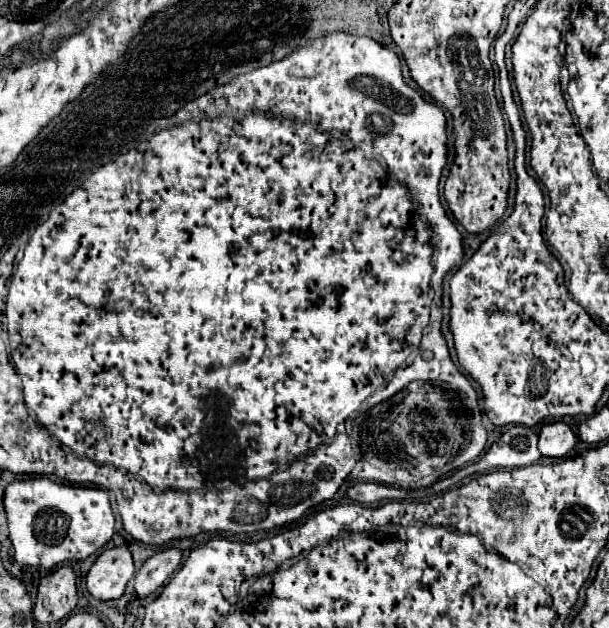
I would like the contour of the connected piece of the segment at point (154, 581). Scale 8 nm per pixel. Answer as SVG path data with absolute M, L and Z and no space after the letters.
M175 547L159 551L153 557L149 557L141 565L135 577L137 595L145 599L151 593L155 593L165 583L165 579L169 579L169 575L179 567L179 563L181 563L181 551Z

